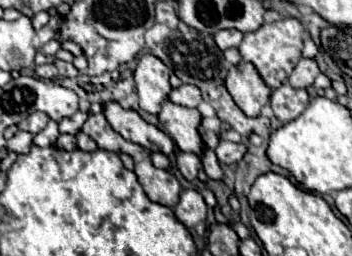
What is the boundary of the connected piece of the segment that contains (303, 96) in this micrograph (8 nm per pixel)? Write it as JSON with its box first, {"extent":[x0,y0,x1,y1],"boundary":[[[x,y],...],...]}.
{"extent":[271,84,309,122],"boundary":[[[283,84],[271,94],[271,108],[279,122],[289,122],[297,118],[309,102],[309,94],[305,88],[293,88],[291,84]]]}

